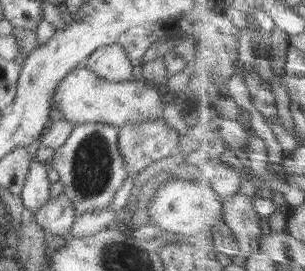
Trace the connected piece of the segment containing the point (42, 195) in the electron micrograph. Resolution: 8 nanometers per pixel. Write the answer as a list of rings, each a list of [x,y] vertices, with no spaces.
[[[32,159],[29,170],[20,192],[24,207],[37,211],[48,202],[52,190],[52,182],[48,179],[48,170],[44,163]]]

